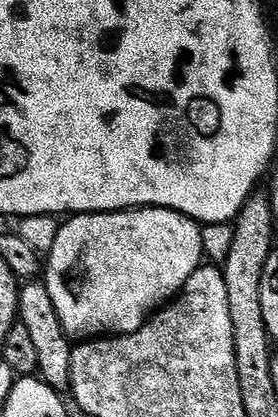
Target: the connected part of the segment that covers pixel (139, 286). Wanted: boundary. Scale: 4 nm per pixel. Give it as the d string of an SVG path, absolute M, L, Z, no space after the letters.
M140 207L125 211L104 211L88 215L75 215L67 218L61 224L56 233L56 245L48 252L48 258L44 263L44 282L48 294L52 297L52 305L56 305L56 313L60 317L60 325L64 325L67 335L74 341L97 339L102 336L131 335L140 329L151 315L166 306L175 297L181 295L182 287L196 273L198 267L203 266L202 253L202 227L194 219L182 215L179 211L173 211L167 207Z

